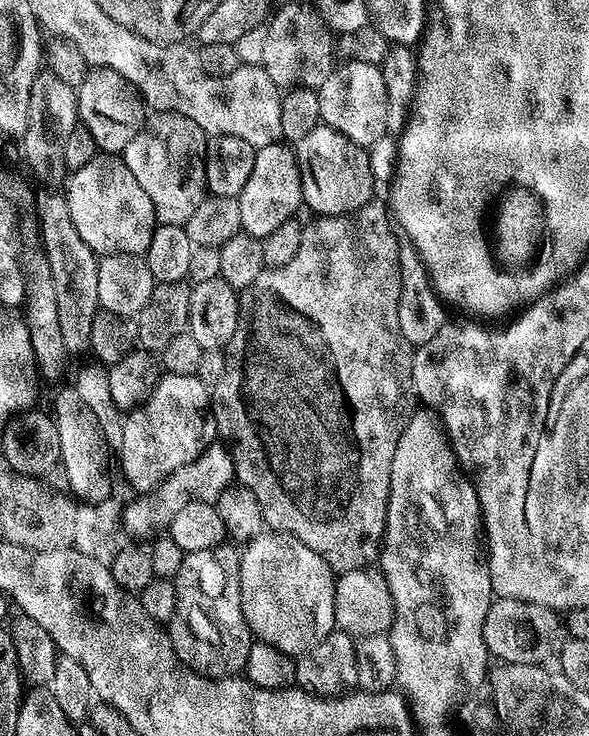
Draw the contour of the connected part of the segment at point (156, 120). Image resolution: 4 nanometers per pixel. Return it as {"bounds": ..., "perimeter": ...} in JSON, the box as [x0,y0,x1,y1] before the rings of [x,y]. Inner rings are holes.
{"bounds":[122,112,206,226],"perimeter":[[[152,112],[144,121],[144,125],[134,134],[130,146],[126,146],[122,158],[126,166],[130,166],[130,174],[138,178],[142,190],[154,202],[154,214],[157,225],[179,224],[183,226],[194,214],[195,208],[202,206],[206,195],[204,187],[204,150],[206,147],[206,133],[193,120],[177,112]]]}

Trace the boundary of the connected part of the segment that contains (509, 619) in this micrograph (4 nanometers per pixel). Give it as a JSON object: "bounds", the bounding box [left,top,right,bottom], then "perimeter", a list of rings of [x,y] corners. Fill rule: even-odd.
{"bounds":[482,598,566,665],"perimeter":[[[496,598],[490,610],[486,610],[482,638],[488,647],[489,657],[497,661],[505,664],[547,665],[559,657],[566,639],[566,629],[561,617],[546,606],[534,606],[514,598]]]}

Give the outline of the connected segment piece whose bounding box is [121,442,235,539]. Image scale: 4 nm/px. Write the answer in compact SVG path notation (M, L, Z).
M207 445L190 463L184 467L179 467L174 474L168 475L160 484L157 484L149 493L137 495L123 507L121 523L124 532L128 532L138 538L149 539L162 531L165 531L173 520L174 515L178 514L184 506L188 506L192 499L196 501L213 504L217 498L231 487L235 479L235 468L230 451L225 445Z

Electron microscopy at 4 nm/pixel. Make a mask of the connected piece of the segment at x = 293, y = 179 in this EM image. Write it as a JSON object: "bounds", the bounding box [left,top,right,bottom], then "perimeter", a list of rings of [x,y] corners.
{"bounds":[238,142,302,238],"perimeter":[[[284,142],[257,148],[254,170],[250,173],[246,186],[242,186],[242,194],[238,198],[243,232],[248,236],[261,238],[274,234],[274,230],[278,230],[282,222],[293,219],[302,202],[302,178],[296,165],[295,151]]]}

